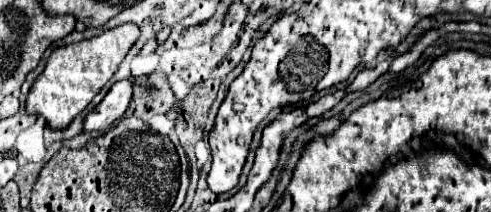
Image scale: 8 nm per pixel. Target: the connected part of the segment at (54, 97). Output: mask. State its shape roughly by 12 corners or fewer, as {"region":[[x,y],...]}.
{"region":[[133,23],[51,51],[25,111],[69,123],[113,77]]}

